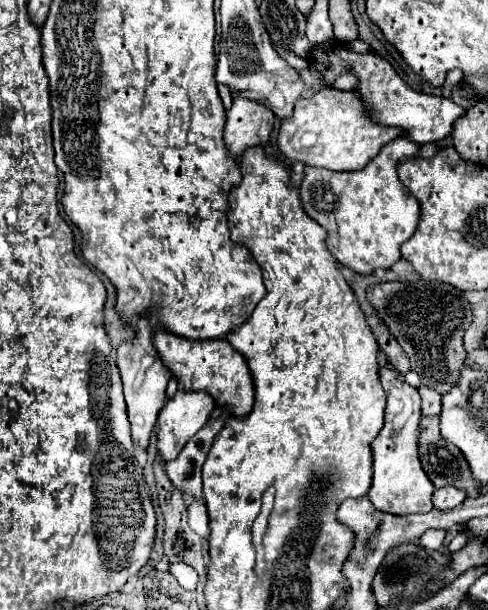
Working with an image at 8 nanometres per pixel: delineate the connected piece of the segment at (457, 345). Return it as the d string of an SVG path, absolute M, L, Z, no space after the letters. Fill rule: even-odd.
M390 281L368 289L368 301L386 321L390 333L408 353L412 369L420 375L422 385L444 395L464 367L466 351L462 345L464 331L472 323L472 309L464 291L438 281Z

